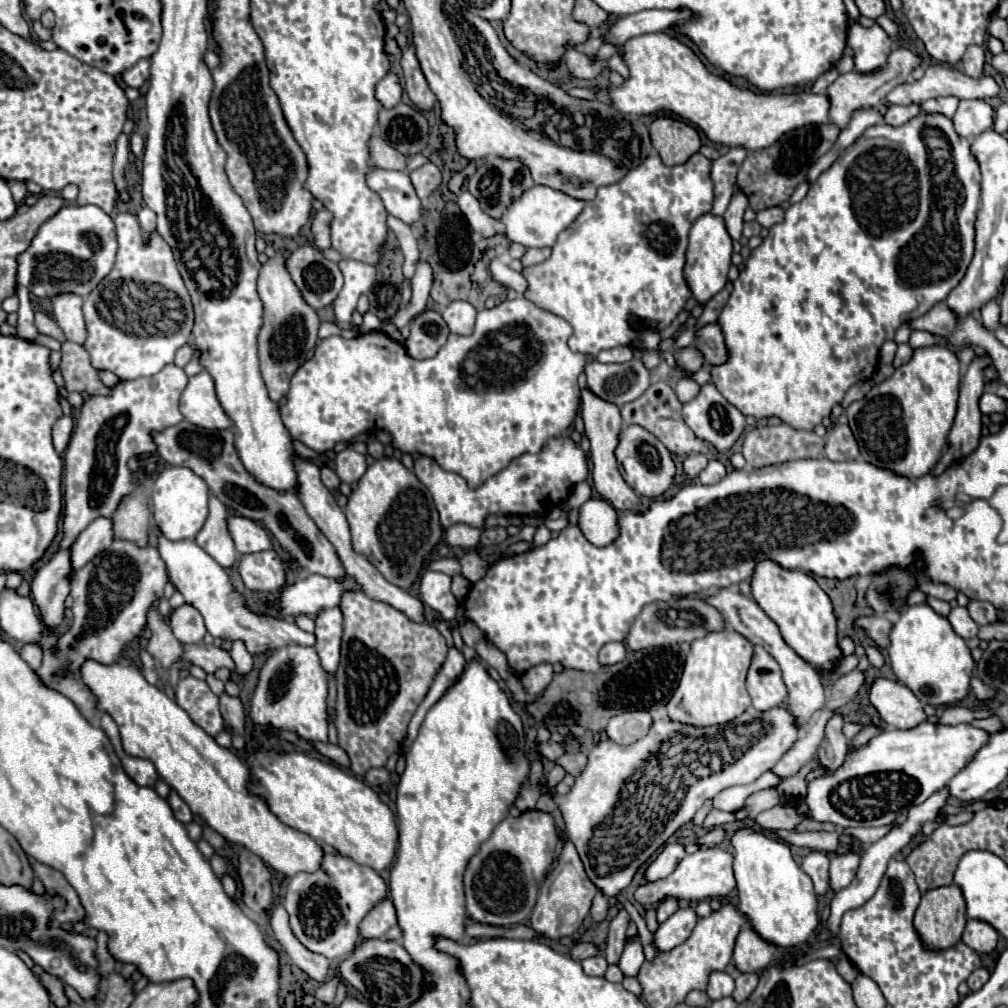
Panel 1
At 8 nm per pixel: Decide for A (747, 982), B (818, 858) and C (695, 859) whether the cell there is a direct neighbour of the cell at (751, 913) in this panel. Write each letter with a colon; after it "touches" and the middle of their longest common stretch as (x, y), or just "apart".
A: apart
B: touches (808, 876)
C: touches (733, 872)

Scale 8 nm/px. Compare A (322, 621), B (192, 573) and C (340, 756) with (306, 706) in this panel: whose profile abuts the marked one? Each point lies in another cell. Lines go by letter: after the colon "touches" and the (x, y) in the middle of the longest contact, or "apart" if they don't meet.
A: touches (320, 664)
B: touches (292, 644)
C: touches (320, 741)

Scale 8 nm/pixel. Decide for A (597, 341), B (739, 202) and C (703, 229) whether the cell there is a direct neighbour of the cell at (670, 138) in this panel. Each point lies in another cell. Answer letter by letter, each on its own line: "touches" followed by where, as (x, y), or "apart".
A: touches (675, 164)
B: apart
C: apart

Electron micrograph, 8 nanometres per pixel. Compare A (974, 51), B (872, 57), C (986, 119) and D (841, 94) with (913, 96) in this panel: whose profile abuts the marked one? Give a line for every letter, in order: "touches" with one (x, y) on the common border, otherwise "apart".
A: touches (972, 77)
B: apart
C: touches (974, 98)
D: touches (894, 87)

